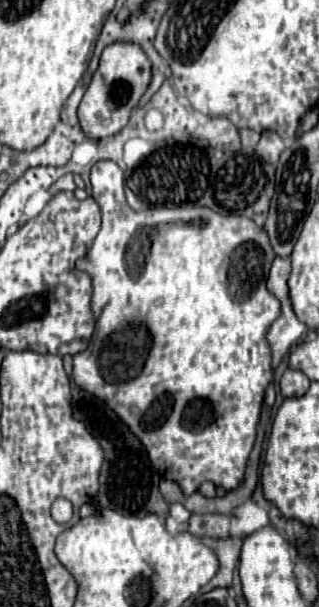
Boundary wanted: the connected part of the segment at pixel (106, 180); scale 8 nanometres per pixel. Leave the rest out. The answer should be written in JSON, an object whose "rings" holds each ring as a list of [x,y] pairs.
{"rings":[[[105,159],[97,161],[91,167],[91,187],[93,187],[93,199],[101,207],[101,231],[97,233],[91,249],[85,257],[77,261],[77,269],[91,275],[93,281],[93,307],[101,309],[101,317],[97,319],[95,337],[91,355],[93,361],[87,361],[87,351],[77,353],[73,357],[73,381],[79,389],[93,393],[101,401],[109,401],[107,407],[117,413],[117,417],[129,427],[129,431],[143,443],[151,465],[159,471],[163,479],[179,483],[181,491],[185,495],[191,495],[199,489],[203,481],[211,481],[217,487],[223,487],[227,491],[237,489],[243,481],[245,467],[249,461],[249,453],[255,443],[255,431],[257,421],[261,415],[263,395],[273,379],[271,369],[271,353],[267,343],[267,331],[269,325],[277,319],[277,313],[281,313],[281,305],[277,305],[277,299],[267,291],[265,281],[269,275],[269,267],[275,259],[273,249],[269,249],[269,239],[265,237],[265,231],[257,227],[247,217],[223,217],[207,207],[175,207],[175,209],[157,209],[157,211],[133,211],[129,209],[125,201],[123,191],[123,171],[117,163]]]}

